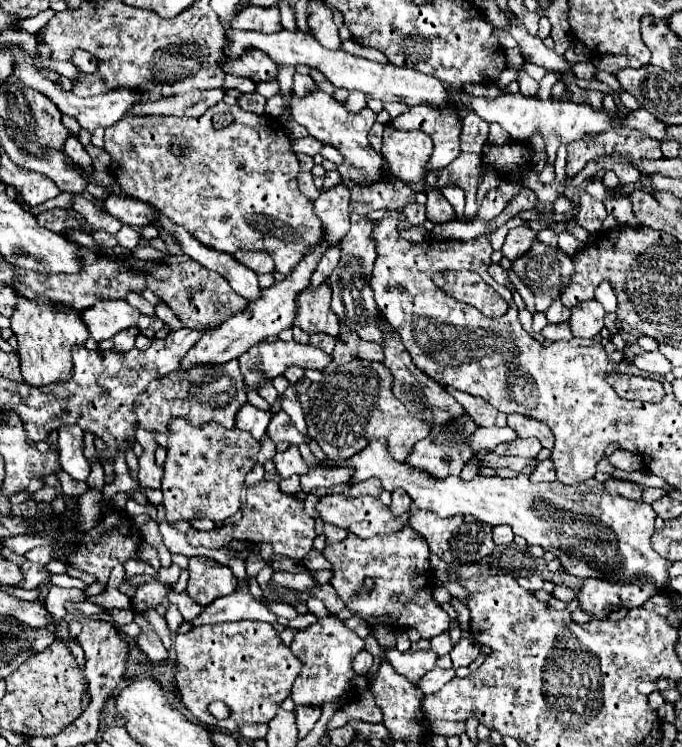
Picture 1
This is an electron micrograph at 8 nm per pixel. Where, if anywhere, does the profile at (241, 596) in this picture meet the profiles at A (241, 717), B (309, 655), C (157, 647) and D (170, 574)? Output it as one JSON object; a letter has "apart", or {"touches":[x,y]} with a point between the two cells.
{"A":{"touches":[232,621]},"B":"apart","C":"apart","D":"apart"}

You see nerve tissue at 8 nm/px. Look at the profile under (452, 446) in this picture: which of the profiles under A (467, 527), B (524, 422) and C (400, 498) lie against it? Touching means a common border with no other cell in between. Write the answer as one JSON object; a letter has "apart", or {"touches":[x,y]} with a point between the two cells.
{"A":"apart","B":"apart","C":"apart"}

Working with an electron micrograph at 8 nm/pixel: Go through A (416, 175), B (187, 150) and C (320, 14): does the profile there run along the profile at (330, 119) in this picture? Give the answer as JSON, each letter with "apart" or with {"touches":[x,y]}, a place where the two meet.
{"A":{"touches":[383,161]},"B":{"touches":[270,116]},"C":"apart"}

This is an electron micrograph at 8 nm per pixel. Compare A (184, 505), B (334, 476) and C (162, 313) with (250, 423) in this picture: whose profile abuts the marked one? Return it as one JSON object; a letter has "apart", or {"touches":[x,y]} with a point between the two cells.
{"A":{"touches":[248,432]},"B":"apart","C":"apart"}

